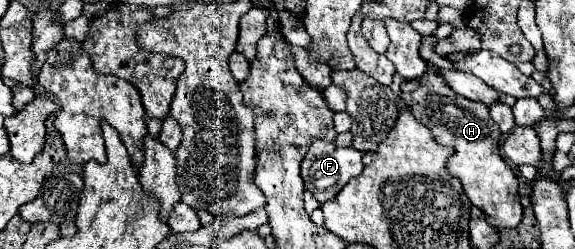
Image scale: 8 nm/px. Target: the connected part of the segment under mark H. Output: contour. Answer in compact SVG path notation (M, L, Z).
M428 68L426 76L418 80L404 82L402 100L412 110L412 114L432 130L438 144L454 146L456 154L446 164L448 172L460 178L470 202L486 214L486 220L490 220L490 224L498 230L518 226L522 222L518 178L500 156L498 142L502 132L490 118L486 104L454 94L434 68Z

